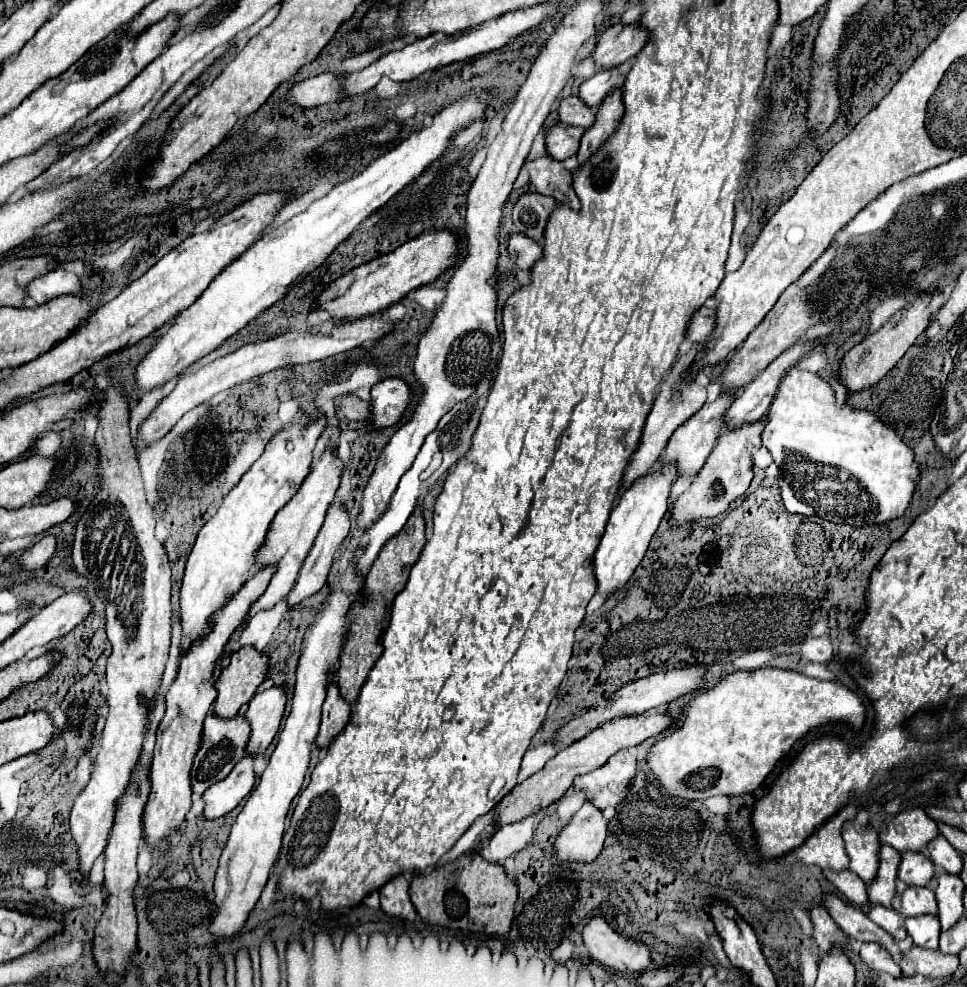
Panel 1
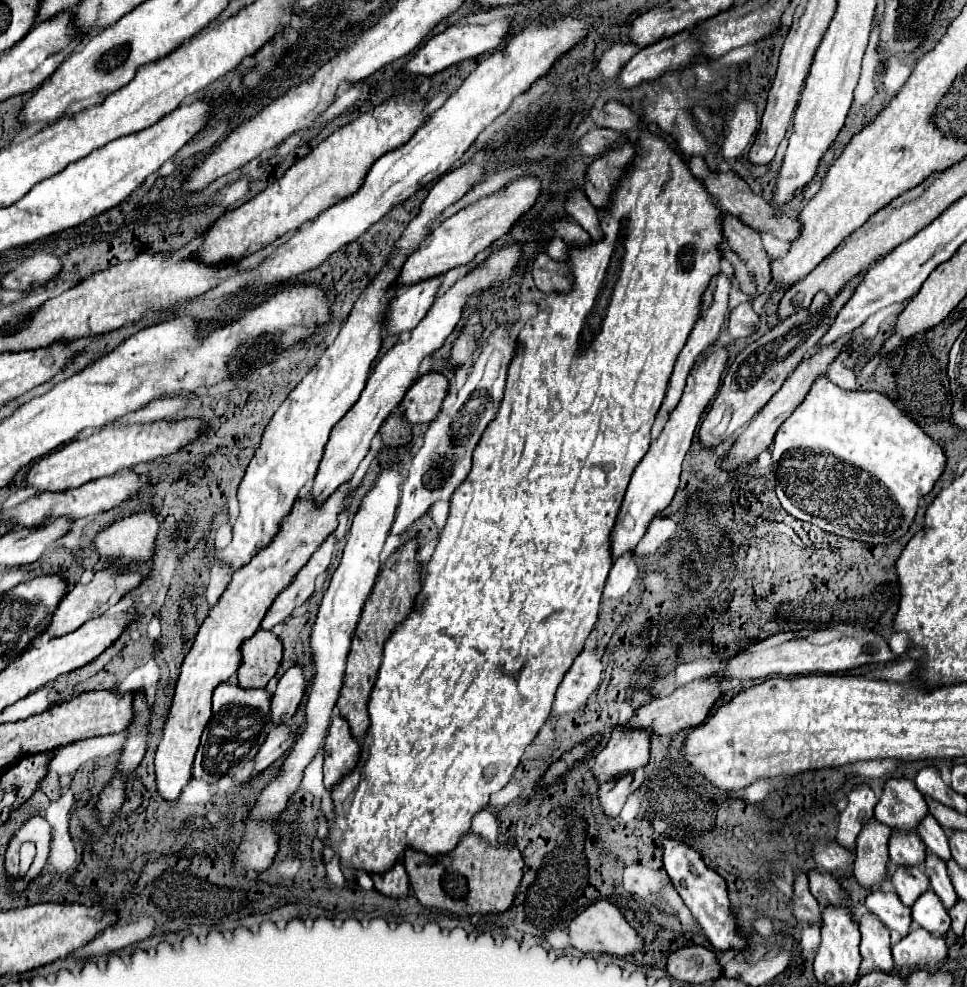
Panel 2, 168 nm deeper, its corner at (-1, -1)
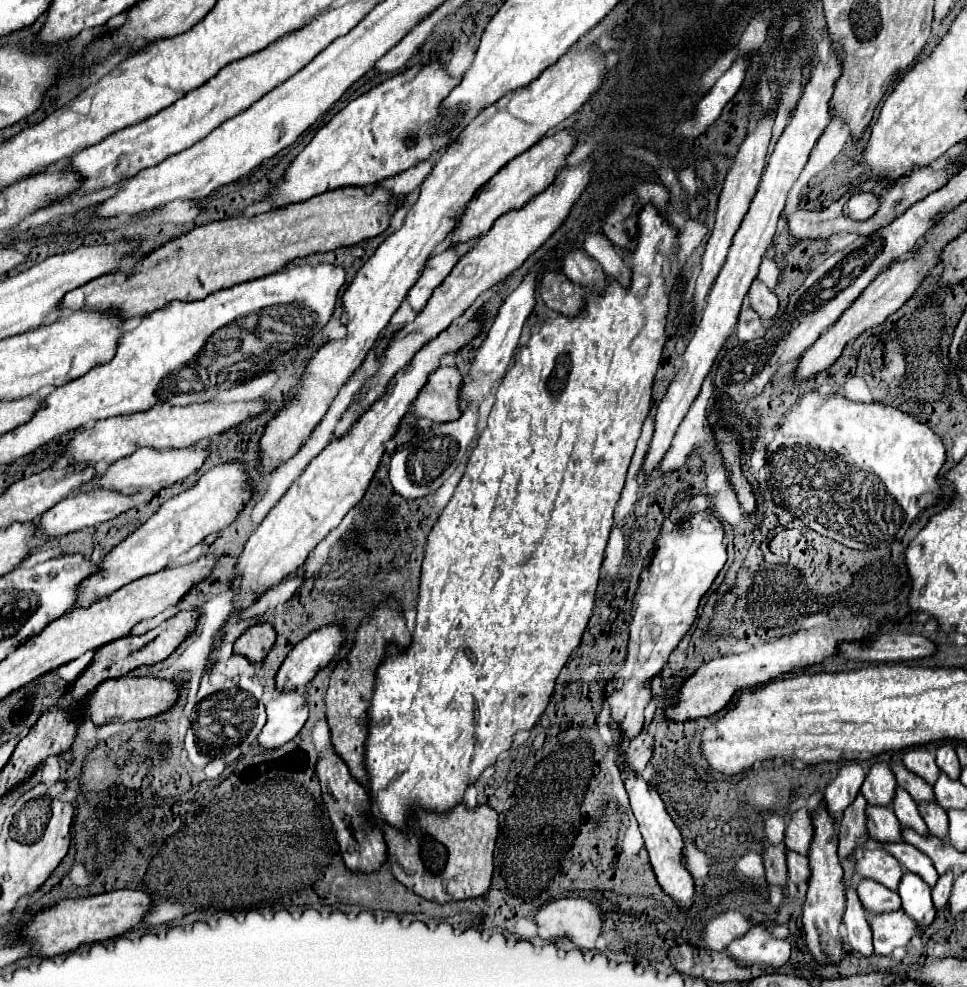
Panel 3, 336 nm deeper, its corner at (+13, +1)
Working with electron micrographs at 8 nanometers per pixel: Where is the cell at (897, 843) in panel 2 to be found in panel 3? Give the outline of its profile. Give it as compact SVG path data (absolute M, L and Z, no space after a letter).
M868 807L868 835L872 841L878 843L900 843L902 841L902 827L892 807Z

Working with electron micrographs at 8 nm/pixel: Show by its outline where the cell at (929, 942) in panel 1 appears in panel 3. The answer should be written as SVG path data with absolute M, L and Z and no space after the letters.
M904 873L900 881L900 899L902 899L902 909L912 917L918 925L930 925L934 921L936 909L930 899L930 887L916 875Z

